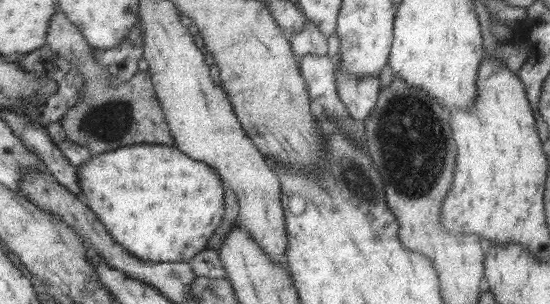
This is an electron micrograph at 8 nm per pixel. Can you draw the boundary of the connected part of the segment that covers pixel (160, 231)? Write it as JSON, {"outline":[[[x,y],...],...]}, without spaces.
{"outline":[[[138,144],[97,154],[91,153],[91,156],[79,165],[76,175],[79,178],[79,198],[106,228],[110,237],[138,259],[153,262],[187,262],[196,253],[206,249],[206,242],[222,219],[222,194],[225,184],[215,171],[208,169],[208,165],[192,161],[176,147]]]}

